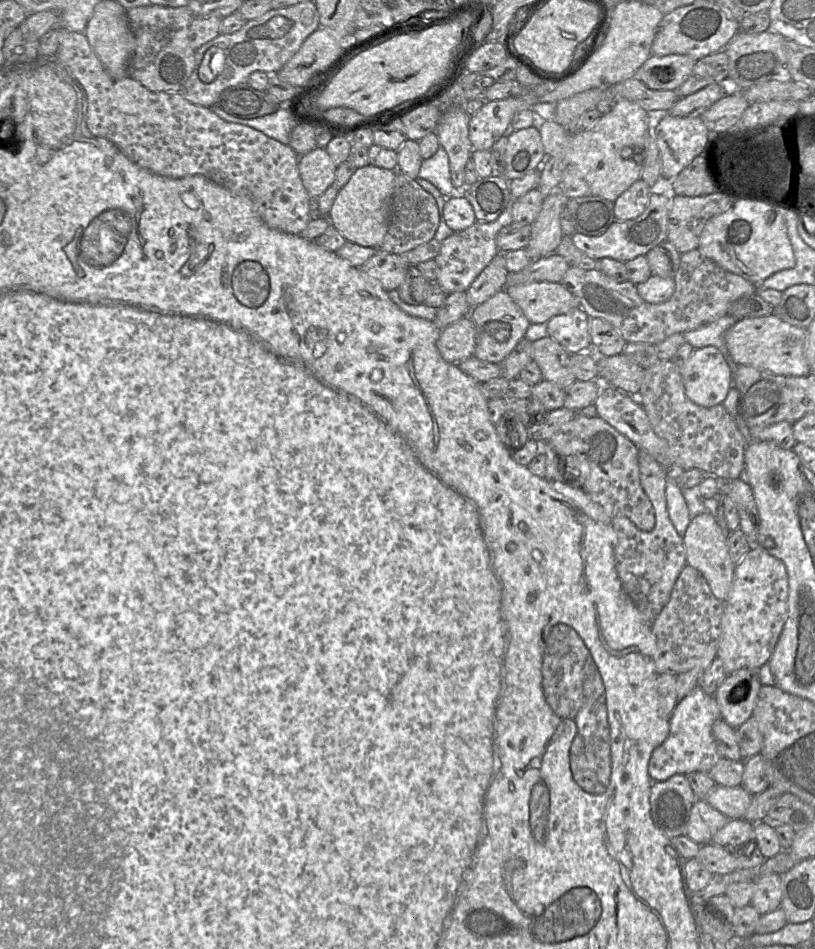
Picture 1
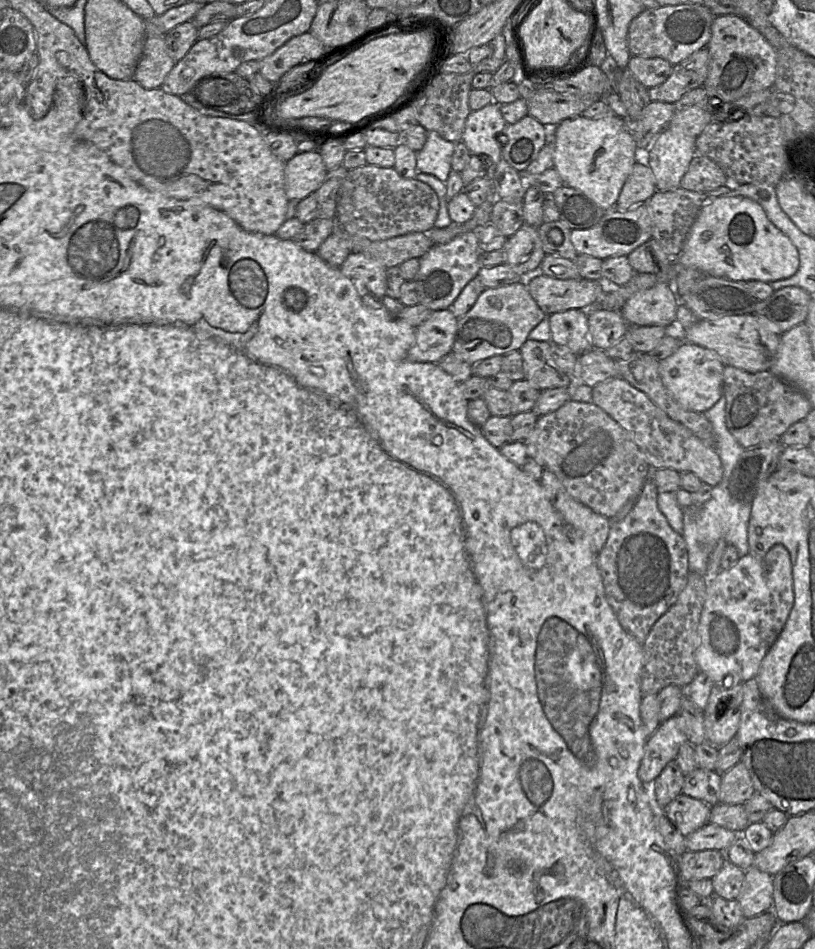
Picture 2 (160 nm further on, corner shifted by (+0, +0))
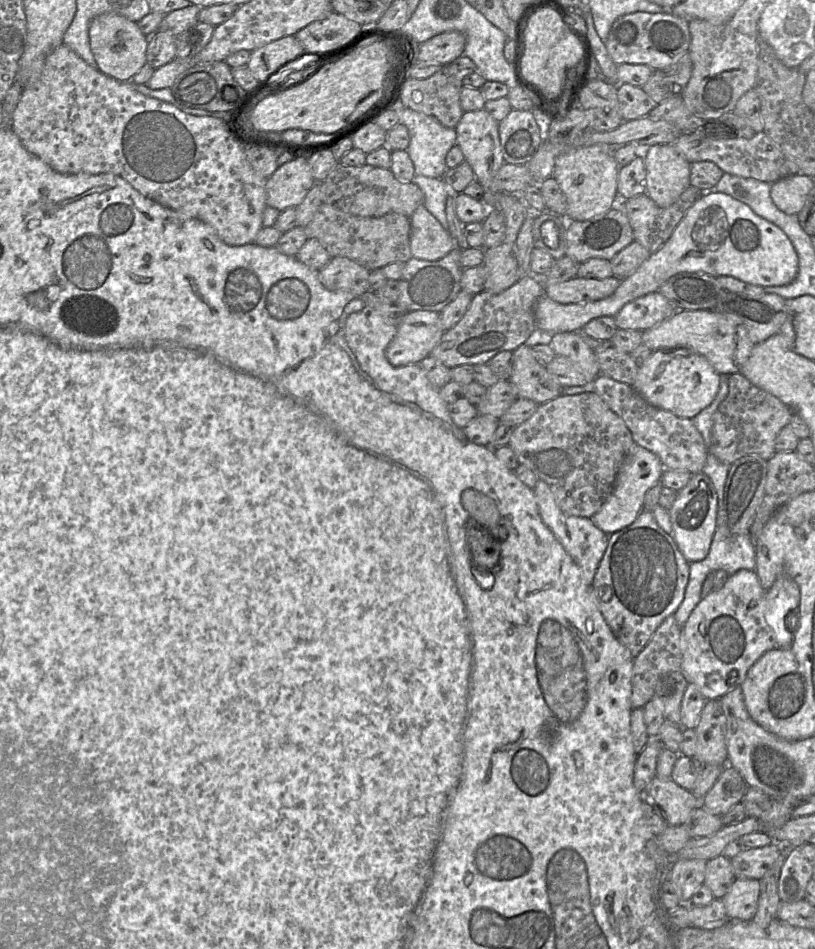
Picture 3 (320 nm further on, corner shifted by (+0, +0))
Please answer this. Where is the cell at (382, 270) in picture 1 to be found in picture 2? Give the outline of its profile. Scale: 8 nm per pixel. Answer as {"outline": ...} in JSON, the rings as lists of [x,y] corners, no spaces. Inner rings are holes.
{"outline":[[[351,252],[339,267],[341,273],[366,288],[376,298],[386,295],[386,269],[380,261],[361,252]]]}

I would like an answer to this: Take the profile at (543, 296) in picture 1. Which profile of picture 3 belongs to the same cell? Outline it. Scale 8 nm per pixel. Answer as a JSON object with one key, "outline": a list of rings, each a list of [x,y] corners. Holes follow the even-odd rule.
{"outline":[[[576,276],[563,282],[545,284],[544,294],[560,304],[595,302],[612,295],[621,280],[615,276],[604,279]]]}

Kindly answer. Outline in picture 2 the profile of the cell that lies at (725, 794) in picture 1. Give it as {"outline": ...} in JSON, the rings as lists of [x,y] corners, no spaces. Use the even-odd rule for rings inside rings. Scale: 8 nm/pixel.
{"outline":[[[697,768],[684,776],[682,793],[714,806],[719,803],[721,775],[716,771]]]}

